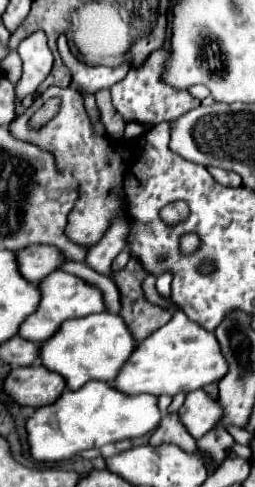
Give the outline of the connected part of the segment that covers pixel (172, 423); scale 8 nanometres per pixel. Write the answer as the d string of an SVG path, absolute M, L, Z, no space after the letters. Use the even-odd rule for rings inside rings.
M171 412L171 414L167 414L167 416L161 420L157 432L151 434L149 444L151 444L151 446L177 444L177 446L183 446L187 452L197 448L197 442L195 442L193 436L187 432L187 428L185 428L183 422L179 420L179 414L177 414L177 412Z

